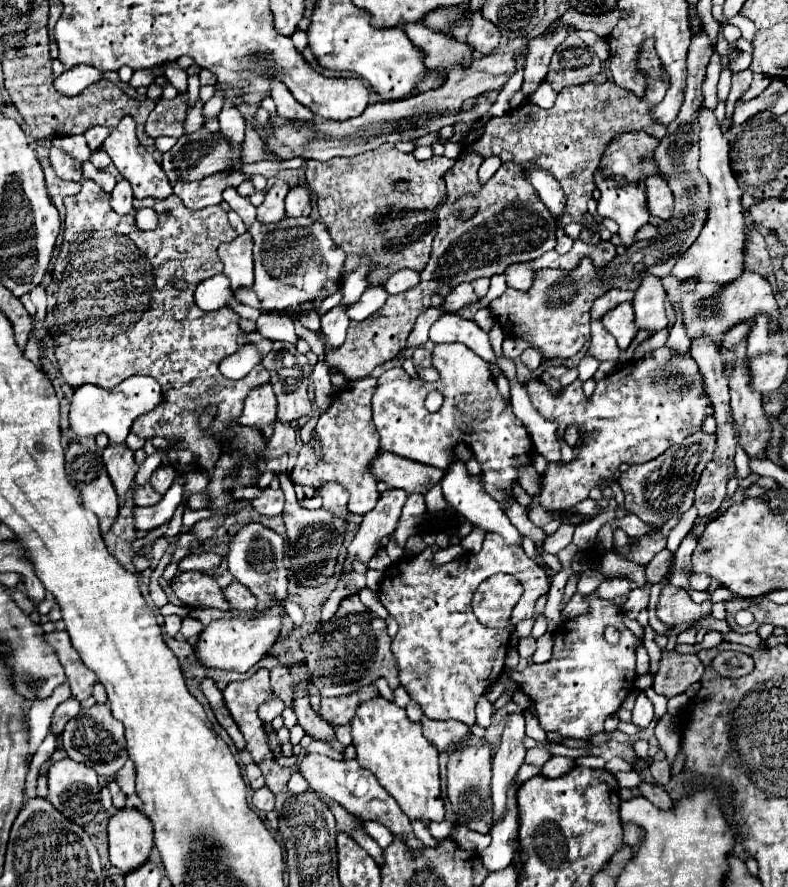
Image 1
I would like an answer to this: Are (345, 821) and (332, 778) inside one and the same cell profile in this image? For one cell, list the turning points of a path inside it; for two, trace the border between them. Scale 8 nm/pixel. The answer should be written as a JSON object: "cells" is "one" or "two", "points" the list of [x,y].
{"cells":"two","points":[[310,788],[327,795],[328,798],[339,803],[341,807],[344,807],[351,815],[354,815],[362,822]]}

